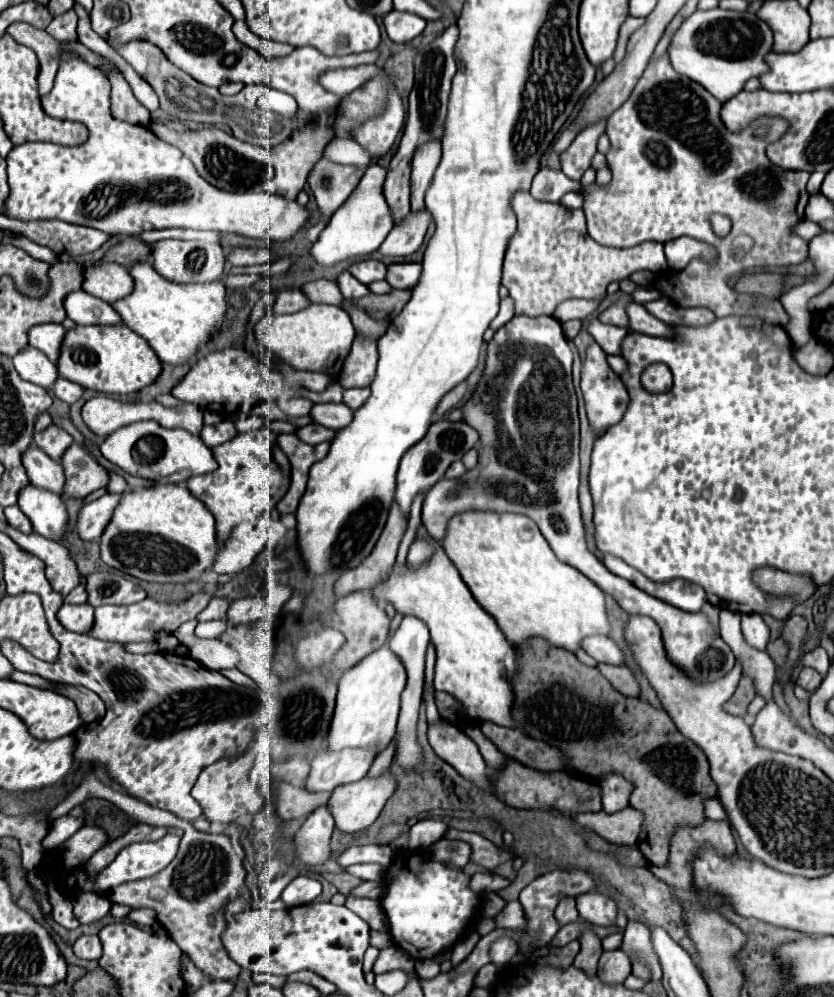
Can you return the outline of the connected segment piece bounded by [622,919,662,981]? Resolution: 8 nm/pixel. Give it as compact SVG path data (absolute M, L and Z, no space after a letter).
M628 921L628 927L626 927L626 933L624 933L624 943L622 943L622 951L630 957L636 957L640 959L652 973L652 979L654 981L660 981L662 979L662 971L660 971L660 963L658 963L658 957L652 949L652 943L650 943L650 931L644 923L640 921Z

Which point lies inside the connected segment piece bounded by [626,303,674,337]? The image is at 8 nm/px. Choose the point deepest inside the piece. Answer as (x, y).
(640, 320)

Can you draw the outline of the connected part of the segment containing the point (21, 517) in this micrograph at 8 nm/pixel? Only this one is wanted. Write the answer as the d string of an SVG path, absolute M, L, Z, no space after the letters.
M14 505L14 507L6 507L4 513L6 513L8 523L10 523L14 529L18 529L18 531L22 531L22 533L34 533L28 517L26 517L16 505Z

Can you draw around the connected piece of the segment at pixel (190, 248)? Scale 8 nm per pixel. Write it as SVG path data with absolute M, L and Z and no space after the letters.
M158 241L152 245L152 265L156 271L162 273L168 281L174 283L208 283L216 281L222 275L224 269L224 253L220 245L206 243L206 241Z

